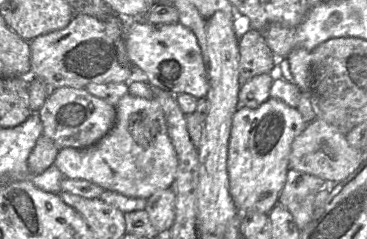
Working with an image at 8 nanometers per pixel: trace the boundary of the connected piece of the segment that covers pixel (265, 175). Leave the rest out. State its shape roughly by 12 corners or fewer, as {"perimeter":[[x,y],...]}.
{"perimeter":[[269,97],[232,117],[227,170],[240,213],[268,213],[306,122]]}

